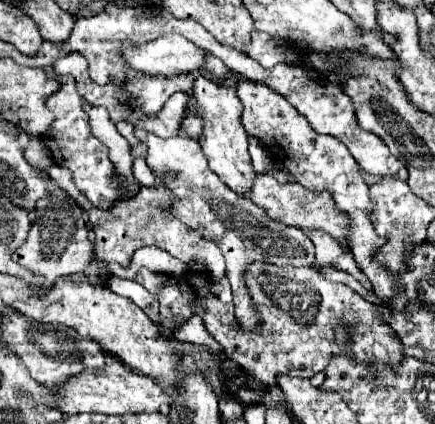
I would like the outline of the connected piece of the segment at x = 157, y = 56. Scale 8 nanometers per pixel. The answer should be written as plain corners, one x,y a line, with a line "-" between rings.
165,34
149,44
125,50
125,62
147,74
175,76
181,72
199,70
205,64
207,50
195,46
179,34

